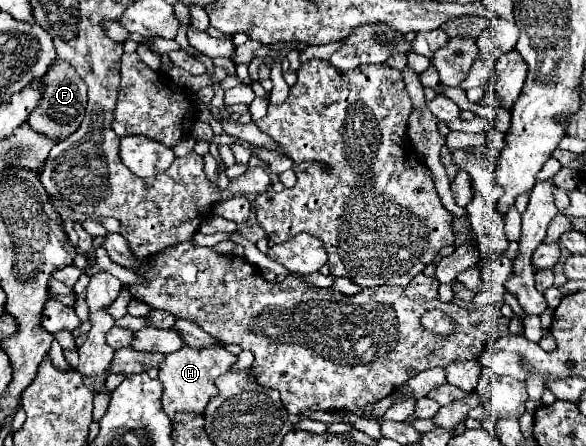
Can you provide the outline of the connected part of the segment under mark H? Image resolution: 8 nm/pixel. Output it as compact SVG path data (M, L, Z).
M212 345L212 347L204 347L204 349L190 349L190 347L182 347L180 353L168 353L164 357L164 361L160 363L160 381L164 383L164 395L162 395L162 405L166 415L172 419L174 413L180 411L194 411L194 413L202 413L204 405L208 405L208 401L216 395L216 385L214 379L218 379L220 375L224 375L226 371L230 371L230 367L236 363L236 355L228 353L224 349L224 345Z

